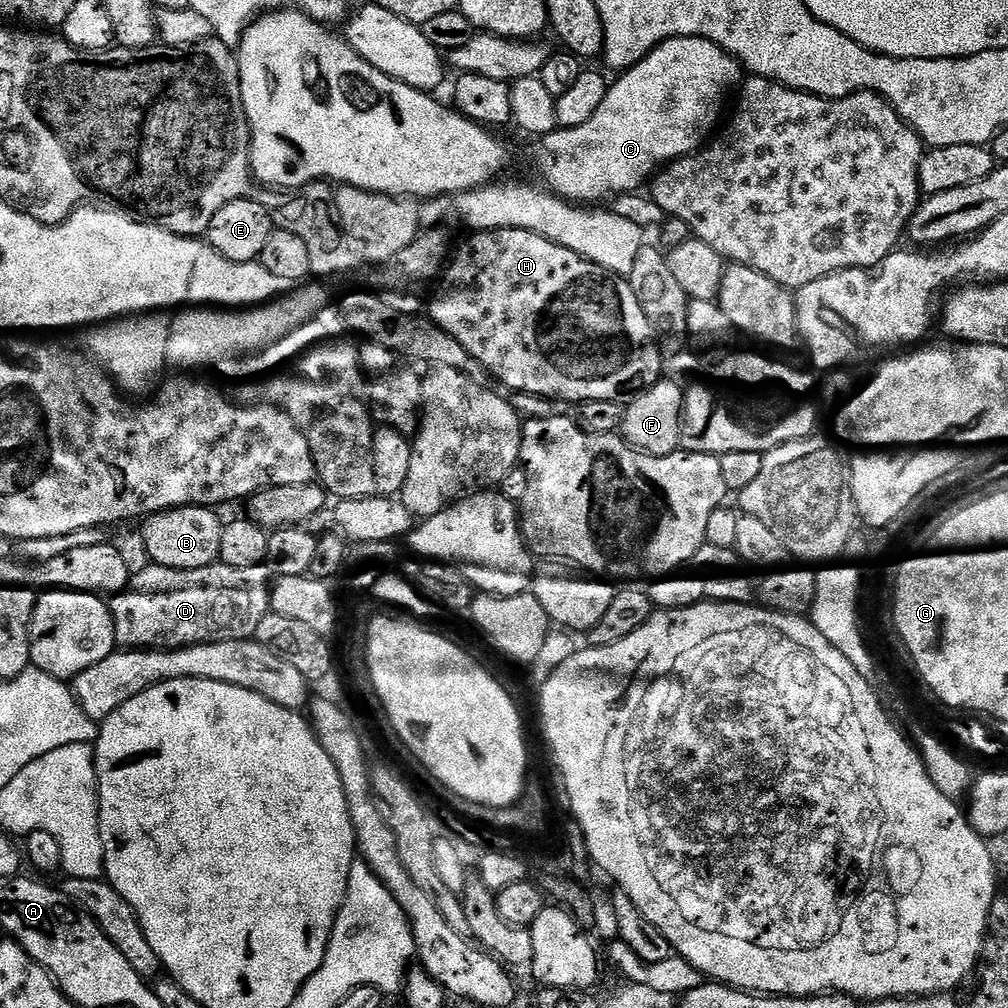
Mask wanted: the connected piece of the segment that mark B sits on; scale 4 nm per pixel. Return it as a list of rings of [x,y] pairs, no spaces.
[[[187,504],[181,508],[166,508],[162,512],[153,512],[143,521],[144,529],[140,536],[144,539],[144,548],[148,551],[148,560],[158,566],[174,570],[198,570],[220,560],[222,530],[219,511],[203,504]]]

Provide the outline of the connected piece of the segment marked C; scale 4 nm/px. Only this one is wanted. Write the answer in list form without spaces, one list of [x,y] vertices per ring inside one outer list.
[[[679,36],[673,40],[662,42],[649,56],[642,58],[642,62],[638,62],[634,67],[627,69],[621,75],[624,77],[617,84],[615,81],[609,87],[602,106],[598,106],[594,118],[590,118],[590,122],[582,122],[582,126],[574,126],[573,128],[560,128],[539,141],[540,149],[536,152],[536,168],[544,175],[545,181],[543,180],[543,183],[551,191],[555,192],[557,196],[563,196],[569,202],[579,202],[584,206],[595,205],[597,203],[595,200],[604,200],[607,196],[615,198],[626,192],[637,191],[641,187],[639,184],[644,179],[647,181],[661,166],[667,166],[673,160],[681,160],[684,156],[692,155],[693,152],[697,151],[709,139],[708,131],[712,127],[715,129],[721,123],[720,111],[724,108],[724,99],[731,92],[733,95],[734,89],[741,83],[742,75],[740,76],[740,72],[742,73],[740,61],[736,57],[731,56],[724,48],[719,48],[712,40],[707,40],[701,36]]]

